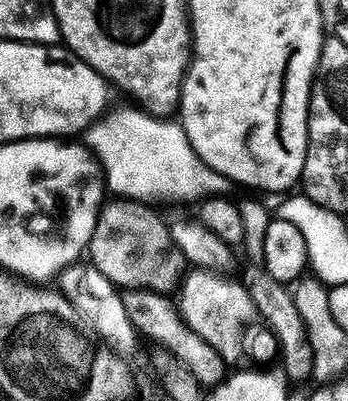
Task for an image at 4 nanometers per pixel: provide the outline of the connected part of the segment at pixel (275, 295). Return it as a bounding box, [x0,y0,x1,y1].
[240,264,313,384]

